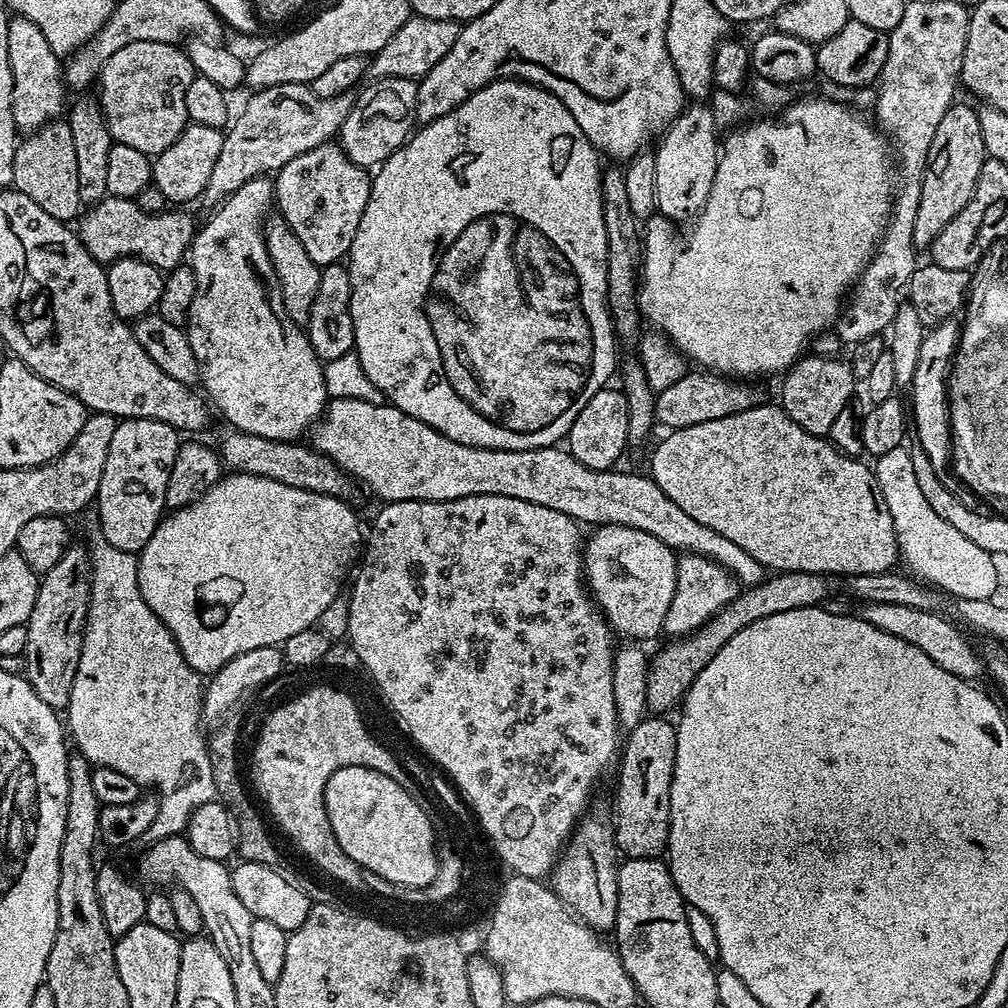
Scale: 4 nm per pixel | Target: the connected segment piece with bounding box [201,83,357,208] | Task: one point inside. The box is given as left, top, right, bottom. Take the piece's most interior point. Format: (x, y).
(277, 123)

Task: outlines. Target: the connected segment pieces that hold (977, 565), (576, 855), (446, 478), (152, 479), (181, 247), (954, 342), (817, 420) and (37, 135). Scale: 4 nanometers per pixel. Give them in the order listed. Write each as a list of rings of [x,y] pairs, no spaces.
[[[901,446],[875,457],[874,471],[878,478],[878,490],[882,490],[882,498],[886,498],[886,510],[890,510],[890,518],[894,518],[899,559],[908,563],[907,571],[949,596],[993,599],[997,595],[997,561],[992,554],[970,542],[945,519],[934,514],[933,507],[926,502],[914,478],[908,448]]]
[[[591,814],[585,815],[577,823],[572,837],[565,844],[559,860],[550,873],[552,891],[589,928],[595,928],[601,934],[607,933],[607,928],[609,931],[616,927],[616,911],[618,910],[616,847],[613,825]]]
[[[356,398],[329,399],[328,407],[315,425],[311,436],[311,447],[330,457],[357,483],[362,482],[380,499],[380,502],[453,500],[482,494],[522,498],[522,502],[550,506],[550,510],[558,510],[584,526],[617,524],[630,526],[634,530],[646,530],[646,534],[658,538],[658,542],[666,542],[666,546],[670,546],[677,553],[705,556],[718,562],[718,566],[732,573],[744,586],[760,584],[766,578],[766,569],[760,565],[758,558],[750,558],[750,554],[746,554],[742,546],[730,542],[730,538],[722,538],[718,530],[710,530],[710,526],[702,526],[702,522],[690,518],[686,510],[681,510],[676,503],[670,502],[670,498],[666,498],[666,494],[662,494],[662,486],[655,484],[651,475],[635,476],[632,472],[616,472],[617,470],[595,472],[592,468],[582,466],[582,462],[578,462],[572,457],[571,452],[560,446],[534,450],[494,450],[462,446],[462,442],[454,442],[446,438],[438,430],[426,426],[426,422],[418,422],[418,418],[410,418],[410,414],[398,410],[392,404],[387,402],[371,404]]]
[[[130,418],[117,423],[114,438],[110,441],[110,454],[106,454],[100,489],[94,501],[94,511],[100,518],[100,533],[106,542],[110,542],[110,546],[139,554],[146,542],[150,542],[166,512],[166,482],[170,482],[170,466],[174,466],[181,443],[181,433],[154,418]]]
[[[106,195],[79,217],[80,243],[93,258],[105,266],[114,260],[122,259],[123,256],[134,256],[161,270],[178,268],[185,263],[189,255],[194,235],[192,220],[184,212],[187,211],[146,213],[139,209],[135,200]]]
[[[953,318],[935,324],[927,329],[922,338],[922,348],[919,351],[918,366],[915,367],[913,382],[910,387],[910,424],[916,434],[914,440],[921,444],[927,458],[934,466],[936,473],[943,473],[950,464],[952,455],[951,411],[948,409],[948,373],[952,370],[952,362],[956,355],[956,347],[960,344],[959,319]]]
[[[805,354],[783,373],[782,380],[784,385],[780,388],[779,407],[794,418],[802,430],[823,437],[827,437],[830,426],[834,426],[834,418],[838,418],[838,414],[853,403],[852,391],[858,388],[851,363],[847,359],[835,360],[832,356]]]
[[[57,118],[51,124],[44,124],[37,132],[29,132],[16,145],[14,154],[14,178],[11,187],[26,194],[26,198],[33,200],[50,218],[58,218],[65,222],[72,222],[81,215],[82,205],[78,196],[77,156],[74,155],[73,139],[67,123]]]

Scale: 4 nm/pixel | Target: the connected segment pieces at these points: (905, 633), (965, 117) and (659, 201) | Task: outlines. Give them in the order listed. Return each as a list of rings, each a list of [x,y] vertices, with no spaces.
[[[894,602],[865,603],[863,609],[862,620],[870,622],[871,627],[878,626],[879,631],[886,630],[886,634],[894,634],[896,640],[910,642],[911,647],[918,646],[920,655],[926,657],[929,664],[942,666],[943,672],[949,672],[953,678],[976,682],[980,672],[982,676],[981,653],[972,649],[963,636],[965,633],[949,617],[926,610],[914,610],[910,606],[898,606]]]
[[[953,103],[950,110],[938,122],[934,142],[930,142],[928,164],[924,167],[924,177],[920,187],[918,218],[914,218],[914,242],[917,249],[931,249],[934,238],[946,230],[946,226],[970,202],[978,174],[982,170],[986,153],[984,150],[982,127],[979,126],[979,111],[968,104]]]
[[[696,102],[685,107],[668,125],[660,142],[660,148],[655,149],[656,206],[659,215],[664,215],[661,217],[668,222],[691,221],[706,206],[716,173],[718,131],[709,105]]]

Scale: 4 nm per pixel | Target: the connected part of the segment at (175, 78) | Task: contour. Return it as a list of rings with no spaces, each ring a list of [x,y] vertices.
[[[130,42],[122,46],[122,50],[110,54],[107,62],[100,67],[98,101],[113,141],[134,146],[134,150],[142,150],[142,154],[150,158],[160,156],[162,150],[166,150],[166,146],[174,146],[178,134],[182,134],[182,130],[190,123],[186,110],[186,90],[196,76],[187,51],[175,44]]]

